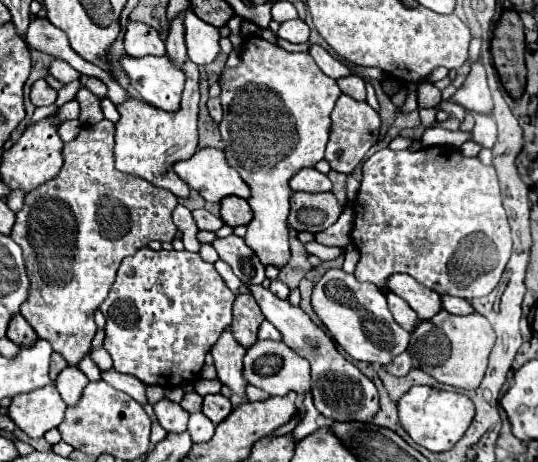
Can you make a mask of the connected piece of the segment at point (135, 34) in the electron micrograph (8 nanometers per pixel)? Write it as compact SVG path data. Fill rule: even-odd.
M141 22L127 24L123 44L129 56L147 56L147 54L163 56L165 54L165 44L159 38L159 32Z

